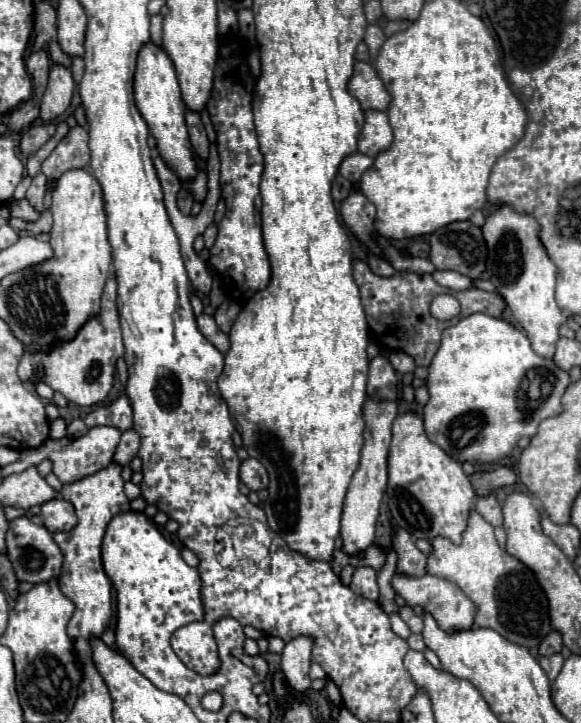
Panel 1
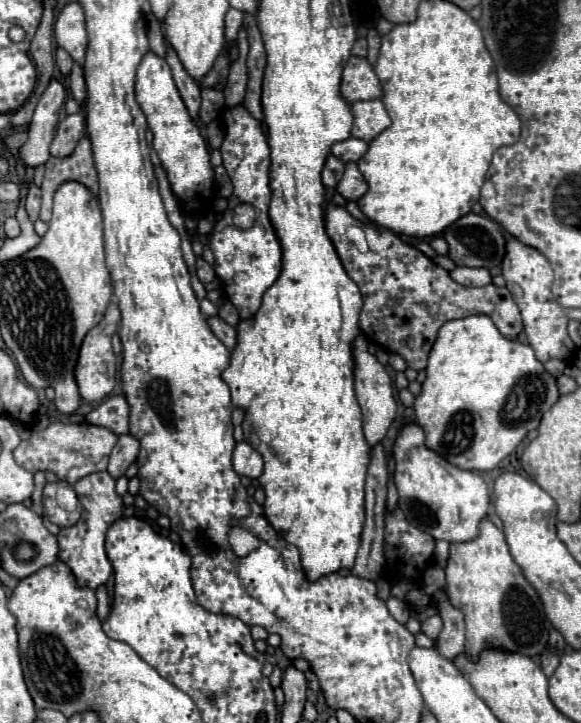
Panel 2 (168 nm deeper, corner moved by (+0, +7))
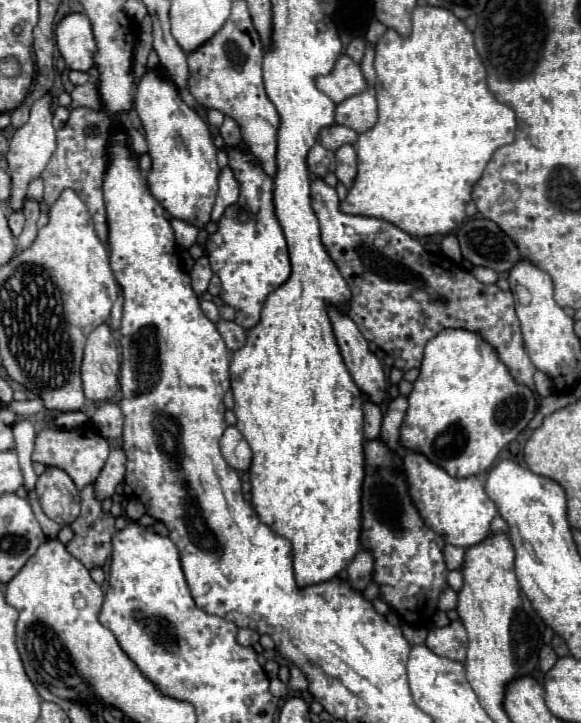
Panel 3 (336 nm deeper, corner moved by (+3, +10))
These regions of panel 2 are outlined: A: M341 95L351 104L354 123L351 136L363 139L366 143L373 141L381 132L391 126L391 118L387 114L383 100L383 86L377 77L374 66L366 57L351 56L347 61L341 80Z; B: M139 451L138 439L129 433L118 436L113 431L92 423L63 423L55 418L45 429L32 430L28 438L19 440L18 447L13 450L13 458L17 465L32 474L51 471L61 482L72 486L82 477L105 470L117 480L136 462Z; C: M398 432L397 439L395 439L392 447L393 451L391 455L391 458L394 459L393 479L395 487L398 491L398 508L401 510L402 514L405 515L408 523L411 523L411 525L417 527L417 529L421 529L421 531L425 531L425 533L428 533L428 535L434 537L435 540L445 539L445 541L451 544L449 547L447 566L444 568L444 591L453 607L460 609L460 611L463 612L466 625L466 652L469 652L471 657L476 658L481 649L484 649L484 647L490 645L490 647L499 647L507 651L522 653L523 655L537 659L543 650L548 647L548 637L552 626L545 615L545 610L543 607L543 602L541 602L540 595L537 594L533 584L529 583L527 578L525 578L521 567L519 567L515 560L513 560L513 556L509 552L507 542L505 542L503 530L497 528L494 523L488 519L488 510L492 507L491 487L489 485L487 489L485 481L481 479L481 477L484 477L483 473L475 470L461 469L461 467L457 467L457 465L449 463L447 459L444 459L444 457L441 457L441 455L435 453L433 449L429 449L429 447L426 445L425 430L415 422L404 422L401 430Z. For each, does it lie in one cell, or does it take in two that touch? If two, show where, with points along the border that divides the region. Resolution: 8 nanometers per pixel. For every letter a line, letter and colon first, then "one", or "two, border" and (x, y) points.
A: two, border (382, 98), (356, 100), (351, 104)
B: two, border (118, 436), (108, 456), (106, 470)
C: two, border (487, 516), (478, 523), (477, 534), (471, 540), (450, 543)

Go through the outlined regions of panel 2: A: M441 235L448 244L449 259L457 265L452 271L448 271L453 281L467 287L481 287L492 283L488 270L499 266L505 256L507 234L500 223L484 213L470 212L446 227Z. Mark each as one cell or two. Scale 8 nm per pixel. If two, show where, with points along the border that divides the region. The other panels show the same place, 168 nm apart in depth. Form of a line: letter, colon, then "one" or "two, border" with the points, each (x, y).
A: two, border (457, 266), (484, 267), (488, 269)

